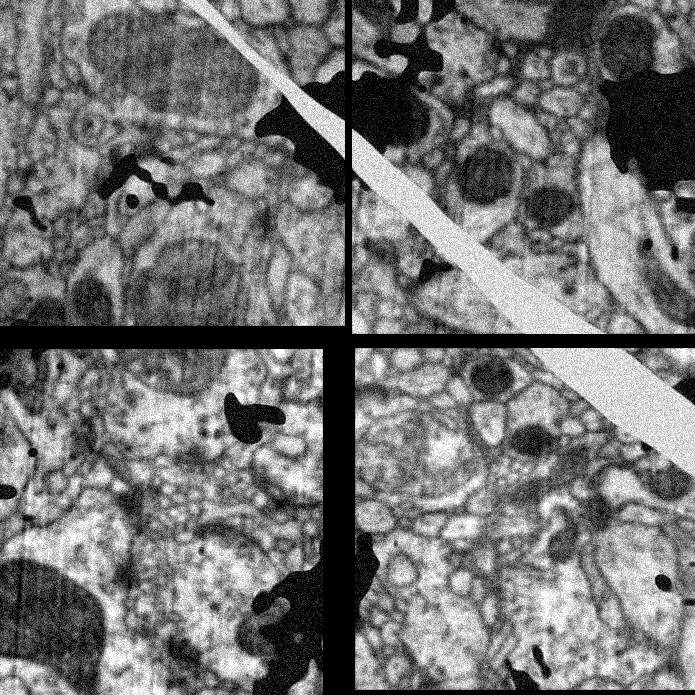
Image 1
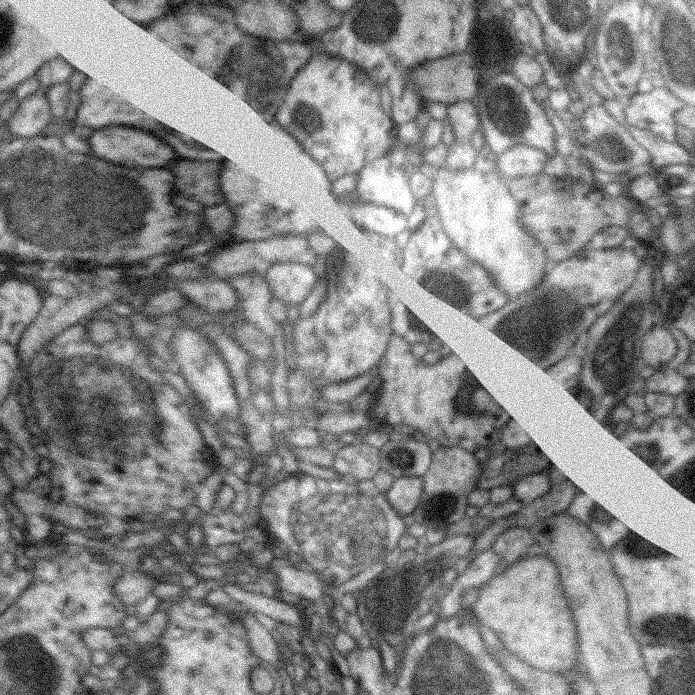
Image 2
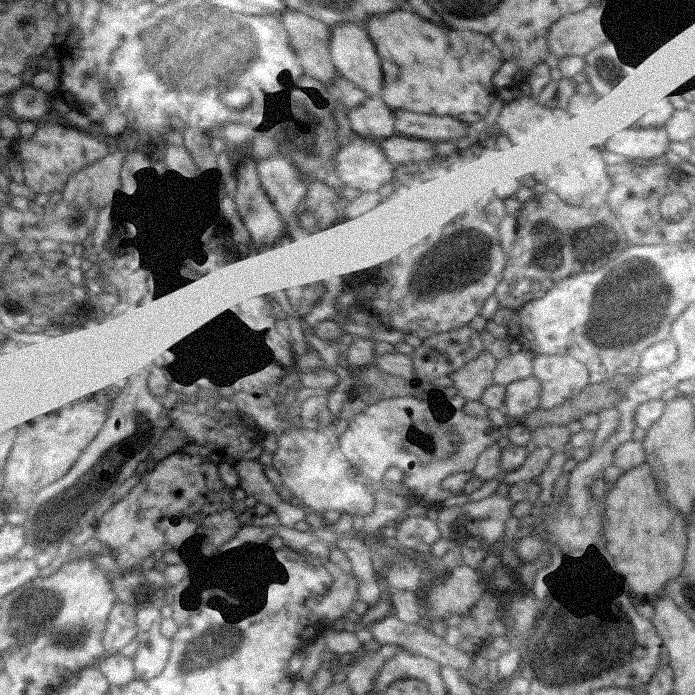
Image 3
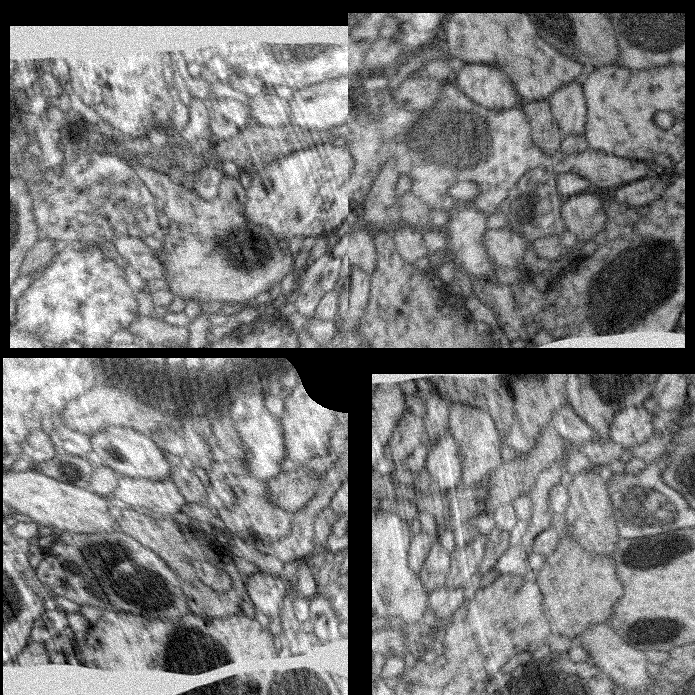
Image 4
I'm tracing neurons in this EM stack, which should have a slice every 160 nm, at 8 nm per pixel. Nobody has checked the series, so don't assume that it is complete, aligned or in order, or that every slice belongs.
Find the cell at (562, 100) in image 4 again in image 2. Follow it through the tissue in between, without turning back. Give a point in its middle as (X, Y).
(274, 209)

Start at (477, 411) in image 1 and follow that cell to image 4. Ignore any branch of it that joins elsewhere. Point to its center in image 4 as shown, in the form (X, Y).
(446, 464)

